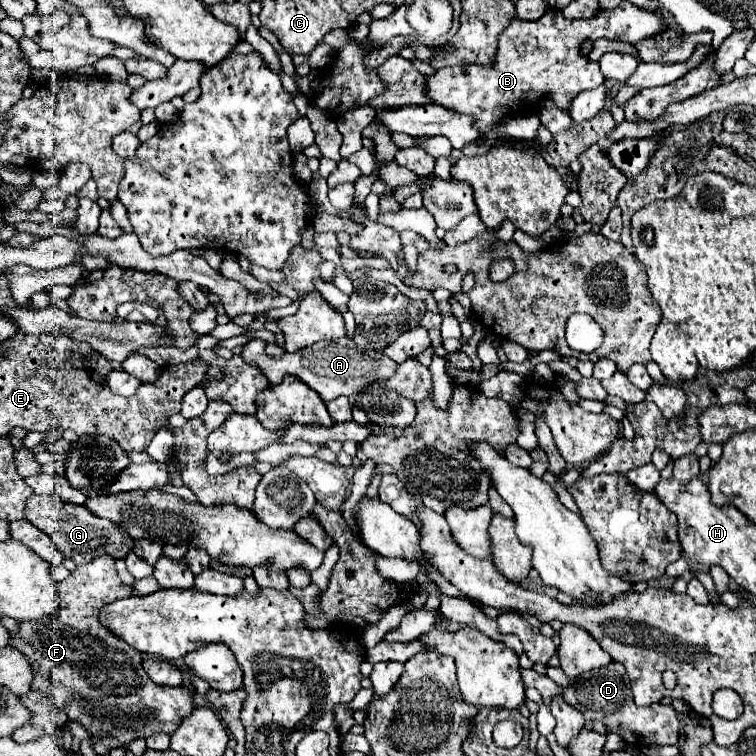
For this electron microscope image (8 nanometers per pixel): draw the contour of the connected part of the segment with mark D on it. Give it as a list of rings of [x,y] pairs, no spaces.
[[[612,661],[606,667],[600,667],[588,675],[580,675],[580,677],[576,677],[574,685],[570,685],[566,689],[558,687],[550,677],[538,675],[534,669],[520,669],[520,675],[522,675],[522,683],[526,687],[534,687],[540,691],[546,705],[552,701],[552,695],[560,693],[560,695],[564,695],[564,699],[568,703],[572,703],[572,707],[580,709],[586,719],[604,721],[610,733],[618,733],[628,745],[632,745],[636,749],[644,749],[650,745],[674,745],[678,741],[680,723],[678,723],[678,715],[676,715],[674,707],[662,705],[662,703],[638,707],[632,699],[630,679],[628,679],[622,663]]]

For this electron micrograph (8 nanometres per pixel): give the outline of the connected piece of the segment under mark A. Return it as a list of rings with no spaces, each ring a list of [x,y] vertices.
[[[340,337],[334,341],[320,341],[310,347],[304,347],[302,351],[284,353],[280,357],[268,355],[264,351],[264,341],[254,339],[254,341],[246,343],[246,347],[242,351],[242,359],[246,363],[252,363],[254,367],[258,367],[268,377],[270,385],[278,385],[278,383],[282,383],[282,379],[286,375],[294,375],[300,381],[304,381],[308,387],[312,387],[324,401],[332,401],[340,395],[356,397],[370,383],[374,383],[378,379],[390,379],[390,375],[398,367],[382,351],[360,351],[360,347],[356,347],[352,337]]]

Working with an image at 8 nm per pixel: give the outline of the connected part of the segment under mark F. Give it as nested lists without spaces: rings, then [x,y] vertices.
[[[100,557],[92,563],[80,565],[74,573],[70,573],[68,579],[58,585],[62,585],[62,607],[56,609],[52,615],[38,619],[36,623],[22,623],[20,633],[12,637],[12,645],[22,651],[34,667],[32,689],[44,691],[48,697],[52,697],[52,703],[66,711],[70,721],[82,723],[92,735],[108,731],[112,737],[108,741],[96,743],[94,747],[98,755],[108,753],[112,747],[128,745],[134,737],[148,737],[158,731],[174,731],[180,725],[180,719],[184,719],[184,715],[190,715],[190,711],[194,709],[188,689],[154,685],[142,669],[142,655],[138,651],[132,651],[126,643],[120,643],[120,639],[108,633],[106,627],[98,621],[98,613],[104,605],[132,595],[132,589],[118,579],[114,559]]]

